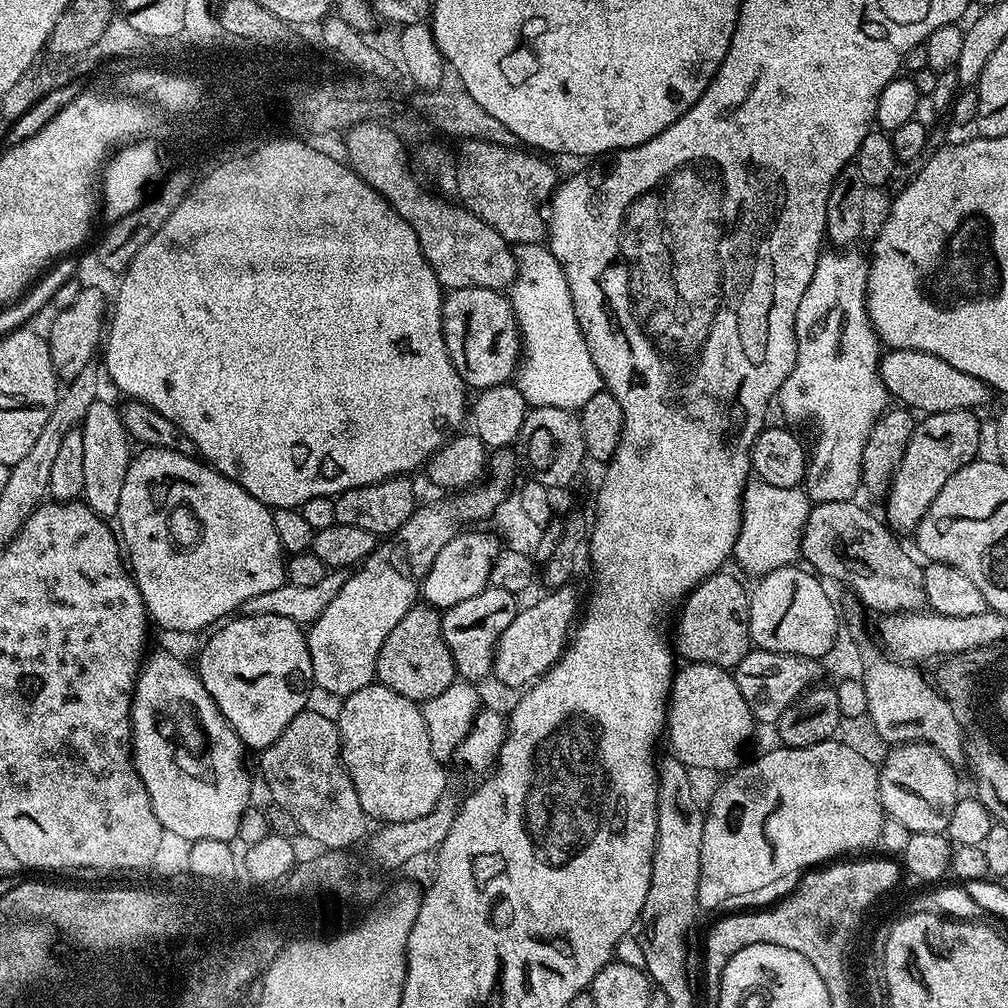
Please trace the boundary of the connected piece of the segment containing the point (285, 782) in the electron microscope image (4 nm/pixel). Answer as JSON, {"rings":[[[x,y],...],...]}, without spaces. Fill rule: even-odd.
{"rings":[[[305,710],[300,712],[282,730],[282,734],[269,748],[259,753],[260,768],[264,771],[264,780],[268,783],[268,792],[272,795],[271,803],[277,808],[286,810],[290,818],[294,818],[297,829],[305,832],[321,849],[351,849],[351,844],[363,841],[369,835],[370,818],[362,810],[362,802],[358,802],[358,794],[354,790],[354,782],[344,769],[344,758],[340,751],[340,730],[335,719],[323,716],[320,712]]]}

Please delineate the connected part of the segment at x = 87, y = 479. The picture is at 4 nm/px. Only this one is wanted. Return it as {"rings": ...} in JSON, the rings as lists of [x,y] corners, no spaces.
{"rings":[[[104,398],[97,399],[90,410],[86,410],[79,431],[82,434],[83,503],[88,504],[94,514],[105,518],[115,517],[118,502],[122,498],[122,482],[126,482],[126,470],[132,465],[134,455],[133,445],[128,431],[124,429],[117,405],[107,404]]]}

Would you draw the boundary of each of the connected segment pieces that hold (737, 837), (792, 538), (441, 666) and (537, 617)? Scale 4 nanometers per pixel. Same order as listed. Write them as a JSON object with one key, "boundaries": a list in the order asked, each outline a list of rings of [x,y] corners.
{"boundaries":[[[[834,739],[823,740],[809,748],[785,748],[775,746],[769,752],[761,754],[757,760],[741,763],[735,770],[727,773],[719,781],[719,788],[713,796],[713,800],[707,804],[704,812],[704,825],[702,826],[702,858],[700,859],[700,881],[698,882],[697,905],[704,908],[720,908],[727,905],[736,896],[749,893],[754,890],[762,890],[764,886],[777,882],[778,878],[790,873],[803,873],[805,870],[815,869],[825,862],[835,861],[843,852],[856,854],[859,848],[876,848],[880,843],[882,826],[886,819],[882,802],[879,800],[879,771],[877,765],[864,760],[858,750],[851,746],[843,745]]],[[[752,478],[749,479],[748,484],[744,488],[744,507],[740,510],[740,533],[736,539],[736,550],[734,553],[735,563],[740,563],[742,567],[748,572],[753,572],[753,577],[759,578],[764,575],[764,573],[774,570],[775,568],[781,568],[787,564],[795,565],[797,561],[801,559],[802,556],[802,541],[804,539],[804,523],[809,514],[812,513],[813,501],[808,500],[808,496],[804,493],[805,489],[803,487],[798,488],[787,488],[786,486],[770,486],[770,482],[762,482],[761,480]]],[[[418,602],[408,611],[406,618],[390,630],[390,638],[382,642],[382,650],[376,663],[376,680],[384,684],[394,694],[402,694],[402,698],[410,698],[423,702],[430,698],[438,698],[446,686],[457,683],[456,663],[450,654],[450,646],[446,646],[442,626],[441,613],[427,602]]],[[[565,586],[545,591],[541,600],[517,611],[514,622],[506,626],[502,638],[496,643],[496,653],[492,659],[494,680],[508,688],[523,689],[535,684],[558,663],[560,655],[570,643],[574,625],[582,612],[582,596],[580,600],[573,588]]]]}

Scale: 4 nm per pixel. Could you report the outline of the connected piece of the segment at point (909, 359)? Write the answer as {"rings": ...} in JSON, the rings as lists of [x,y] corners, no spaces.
{"rings":[[[894,348],[885,351],[880,357],[880,377],[893,401],[930,416],[943,412],[980,410],[990,397],[988,385],[974,378],[974,374],[965,374],[950,366],[950,362],[922,350]]]}

